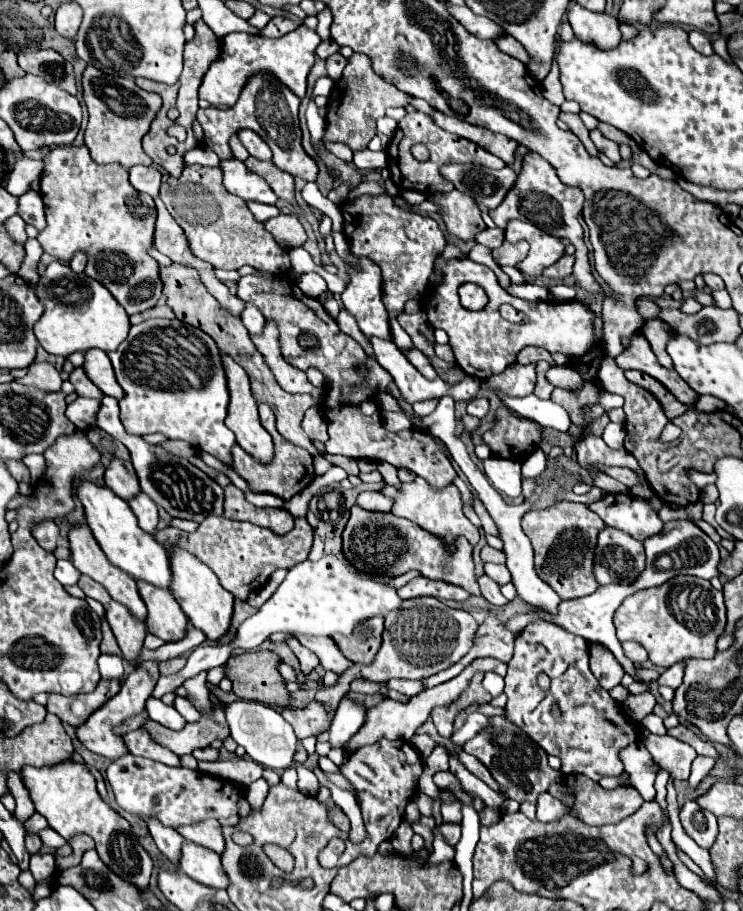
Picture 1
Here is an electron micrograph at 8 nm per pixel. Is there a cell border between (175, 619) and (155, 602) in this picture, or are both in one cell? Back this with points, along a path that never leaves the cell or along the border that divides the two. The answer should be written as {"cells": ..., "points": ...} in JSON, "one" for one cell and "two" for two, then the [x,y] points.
{"cells":"one","points":[[167,612]]}

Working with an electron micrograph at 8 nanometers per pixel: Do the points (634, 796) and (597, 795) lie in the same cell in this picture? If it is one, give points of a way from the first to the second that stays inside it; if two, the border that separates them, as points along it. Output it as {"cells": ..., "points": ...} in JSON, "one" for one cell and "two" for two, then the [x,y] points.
{"cells":"one","points":[[615,799]]}

